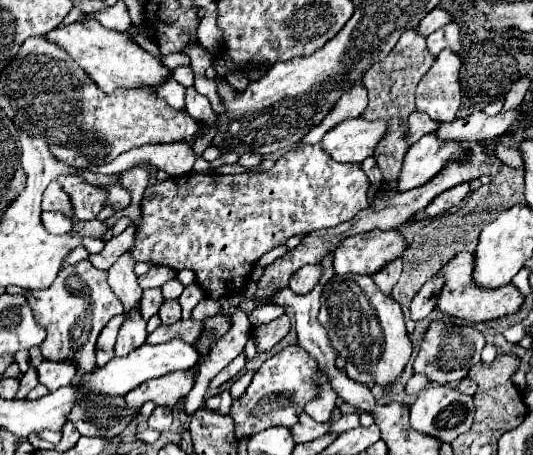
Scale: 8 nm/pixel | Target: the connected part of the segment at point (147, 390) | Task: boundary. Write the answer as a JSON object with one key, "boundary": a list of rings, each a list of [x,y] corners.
{"boundary":[[[168,373],[166,377],[158,377],[152,381],[146,381],[144,385],[138,385],[132,389],[132,393],[124,395],[126,409],[140,409],[144,401],[152,401],[154,405],[168,405],[174,407],[180,397],[188,395],[194,385],[192,373]]]}

